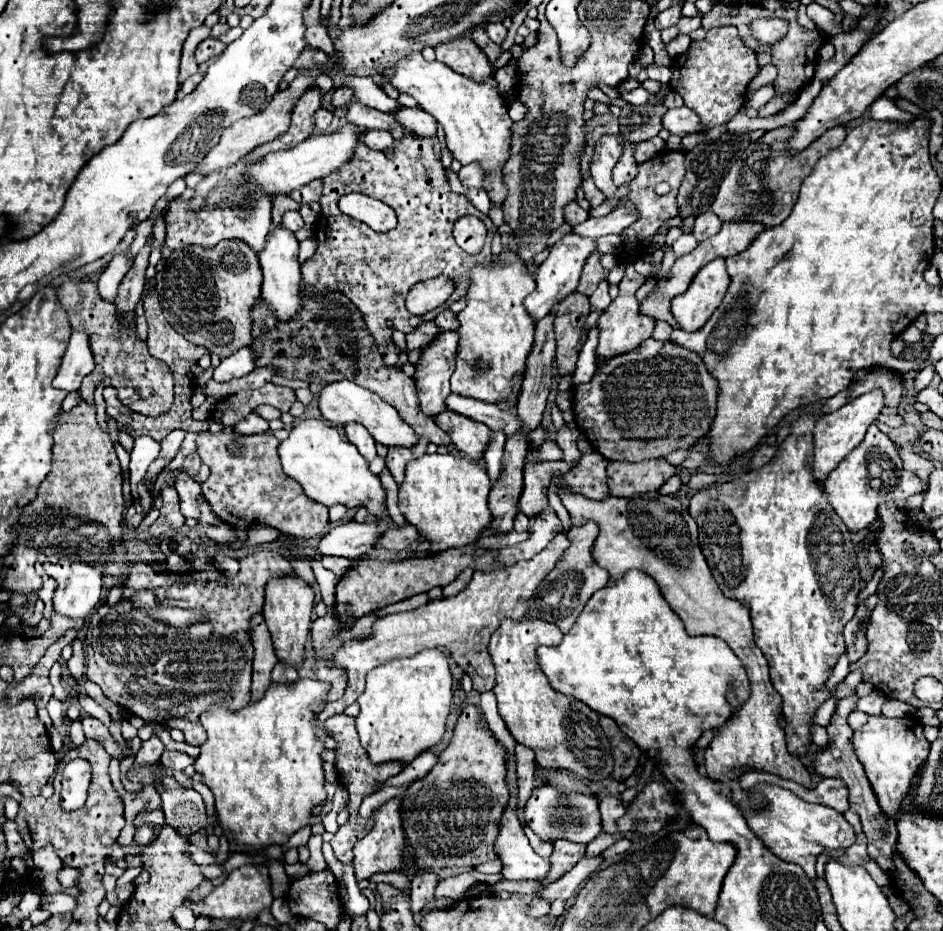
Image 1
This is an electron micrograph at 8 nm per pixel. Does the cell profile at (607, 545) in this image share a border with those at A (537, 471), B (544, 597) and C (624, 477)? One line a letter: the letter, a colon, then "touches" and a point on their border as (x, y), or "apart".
A: touches (555, 472)
B: touches (593, 544)
C: touches (633, 495)

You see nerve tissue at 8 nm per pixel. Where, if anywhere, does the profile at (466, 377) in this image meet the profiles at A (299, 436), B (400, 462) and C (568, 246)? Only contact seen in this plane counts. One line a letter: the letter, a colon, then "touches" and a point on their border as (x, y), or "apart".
A: apart
B: apart
C: touches (526, 297)

